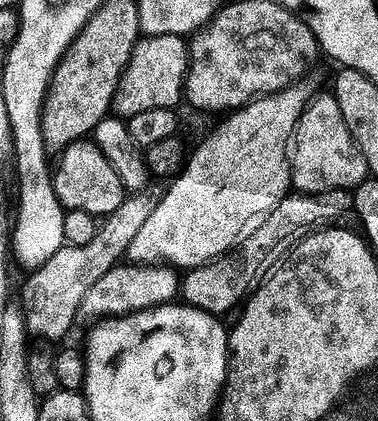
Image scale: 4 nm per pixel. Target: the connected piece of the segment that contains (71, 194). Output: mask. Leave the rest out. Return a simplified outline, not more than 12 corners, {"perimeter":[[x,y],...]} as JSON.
{"perimeter":[[91,142],[70,143],[52,176],[56,203],[95,217],[126,198]]}

